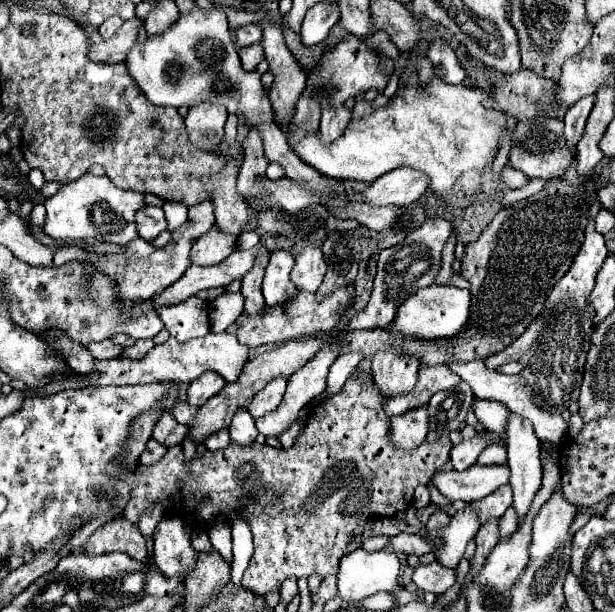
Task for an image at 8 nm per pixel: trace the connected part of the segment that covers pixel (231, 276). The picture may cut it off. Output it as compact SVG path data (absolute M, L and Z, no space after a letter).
M262 244L250 248L250 250L234 250L228 258L224 258L220 264L214 266L190 266L180 280L176 280L170 288L160 292L152 306L170 306L186 300L190 294L198 294L200 290L216 288L216 286L228 286L232 280L242 280L244 274L254 266L254 260L258 252L262 250Z

